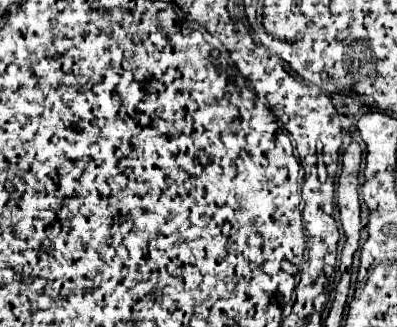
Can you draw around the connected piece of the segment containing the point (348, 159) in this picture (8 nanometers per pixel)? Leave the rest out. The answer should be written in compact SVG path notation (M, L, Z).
M351 143L343 153L343 171L359 171L361 167L361 147L359 143Z

